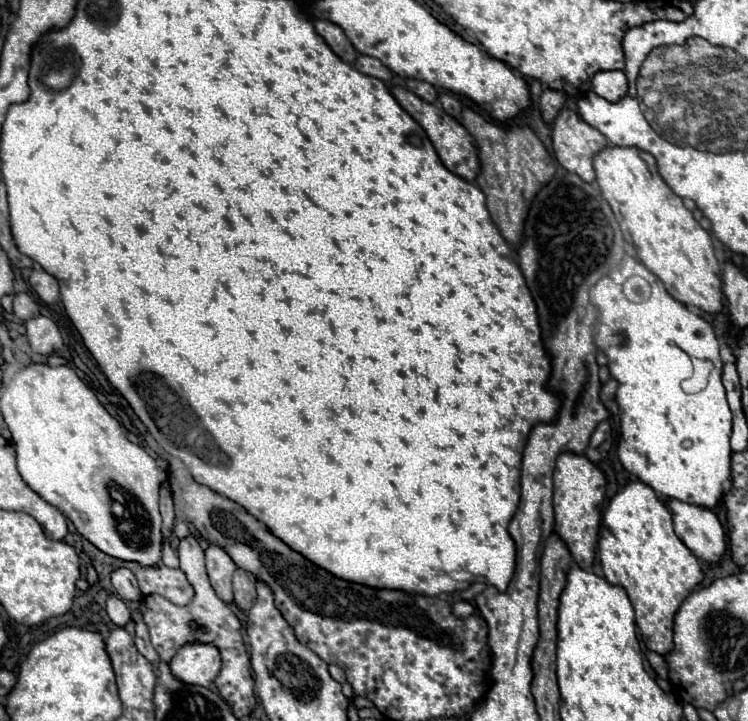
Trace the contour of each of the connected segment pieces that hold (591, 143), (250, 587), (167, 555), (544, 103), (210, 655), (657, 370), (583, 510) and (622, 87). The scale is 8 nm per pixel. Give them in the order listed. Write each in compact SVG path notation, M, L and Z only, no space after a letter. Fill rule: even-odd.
M564 109L554 121L552 141L556 159L566 171L576 173L586 183L596 179L592 159L608 147L608 139L600 131L580 121L574 111Z
M236 569L234 573L234 603L248 611L256 601L256 581L242 569Z
M162 543L162 563L166 567L178 567L178 557L168 543Z
M546 87L546 89L542 91L538 105L540 105L542 117L544 117L546 123L554 121L554 117L556 117L558 111L562 109L564 101L566 101L566 93L560 91L560 89L548 89L548 87Z
M190 643L178 649L172 659L172 675L188 685L202 685L210 687L216 675L220 673L220 653L212 645Z
M624 255L622 263L618 263L610 273L606 273L596 285L592 285L592 289L588 289L588 297L586 293L578 293L576 297L578 317L584 317L588 305L594 305L600 313L600 317L594 323L596 354L599 351L606 353L610 375L618 381L616 401L619 407L620 437L617 442L617 453L620 463L624 465L626 471L630 471L640 481L644 481L654 491L666 497L716 509L716 503L722 499L724 491L730 489L732 413L726 401L724 385L720 381L722 361L718 355L718 341L713 327L702 317L690 313L682 303L672 299L664 289L662 281L654 273L650 273L638 259L630 255ZM634 275L640 275L650 285L650 297L640 303L630 301L628 295L624 293L624 283ZM650 347L658 347L658 353L648 355ZM694 357L710 359L714 363L714 369L710 373L706 389L696 395L688 395L682 391L680 383L690 375L694 375L694 363L692 363Z
M572 453L558 455L554 469L554 515L556 515L554 531L568 545L570 553L576 557L576 563L582 569L588 569L596 555L604 493L606 493L606 477L596 463L592 463L586 455L572 455Z
M598 71L592 77L592 87L600 97L616 103L626 95L628 81L622 71Z

